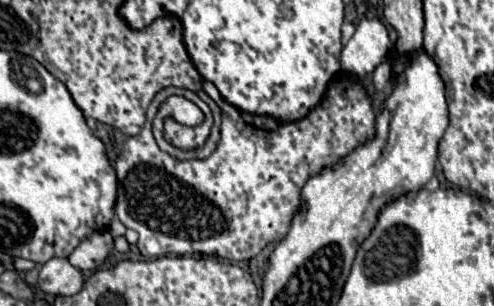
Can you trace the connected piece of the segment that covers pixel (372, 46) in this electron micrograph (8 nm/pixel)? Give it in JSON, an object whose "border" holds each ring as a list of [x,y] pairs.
{"border":[[[377,18],[361,20],[357,32],[341,52],[341,68],[355,78],[363,78],[387,60],[389,50],[391,42],[383,22]]]}

